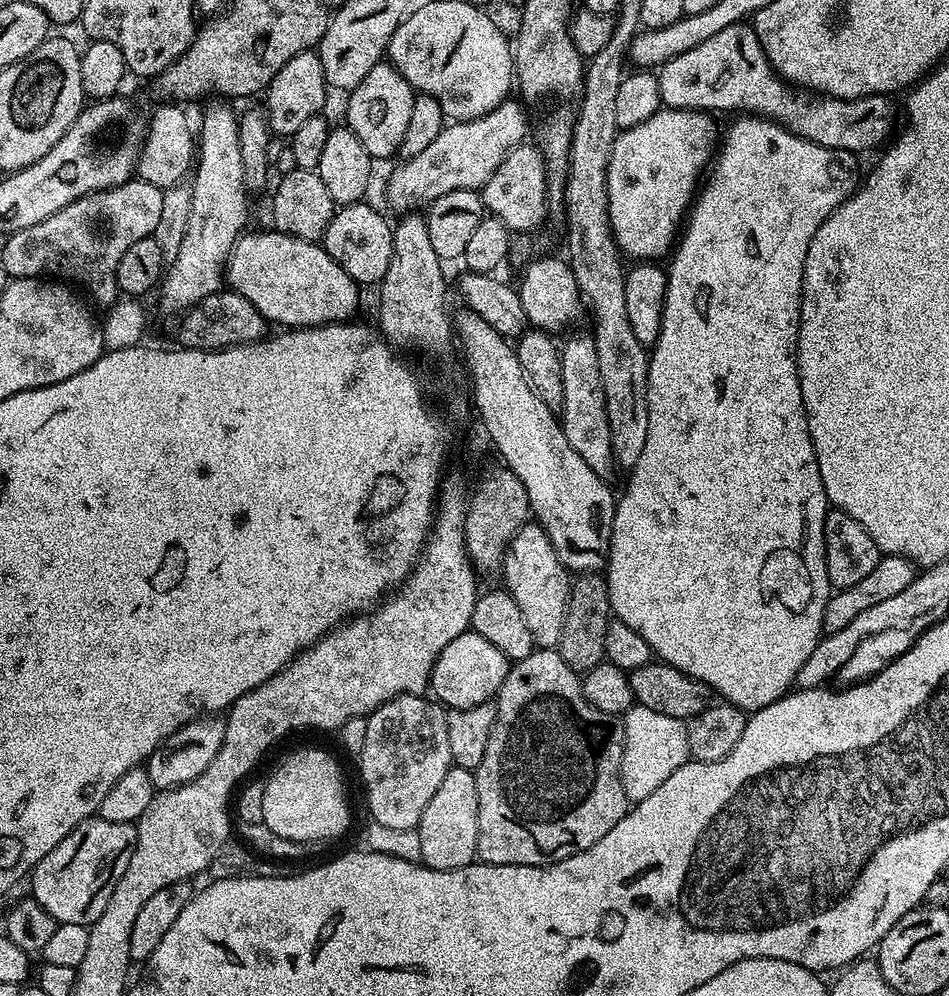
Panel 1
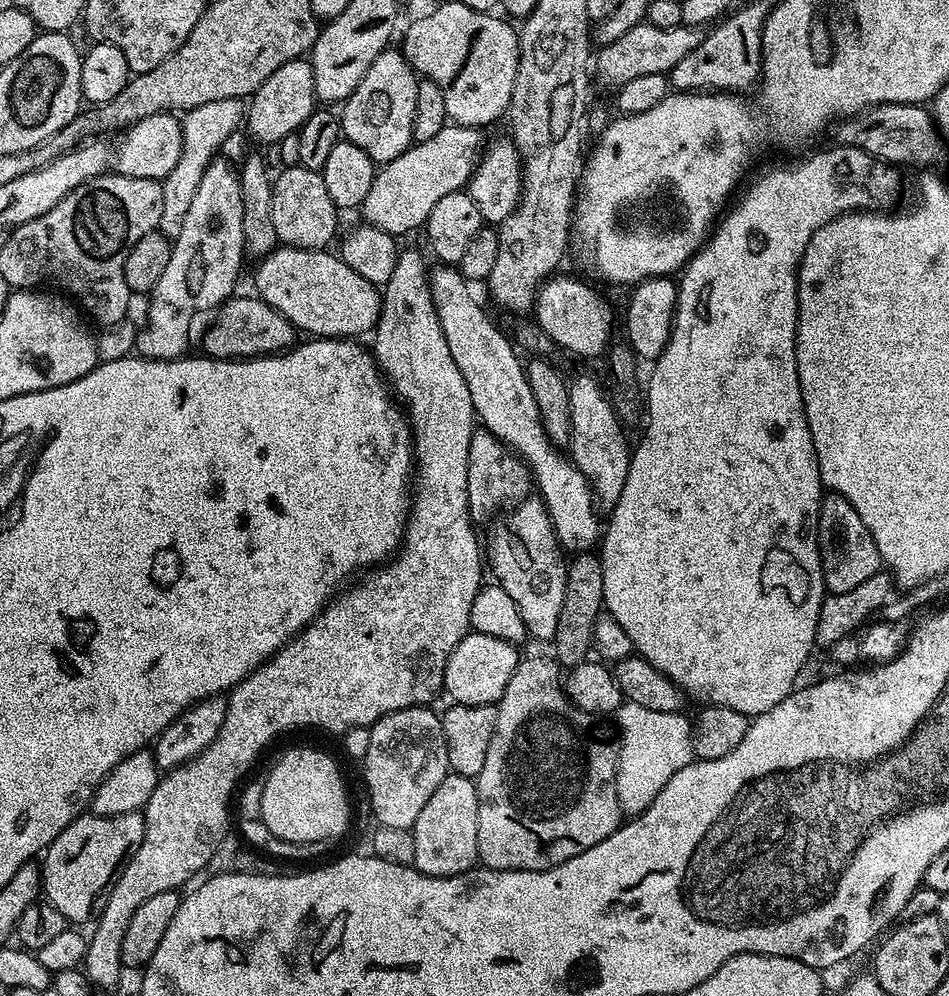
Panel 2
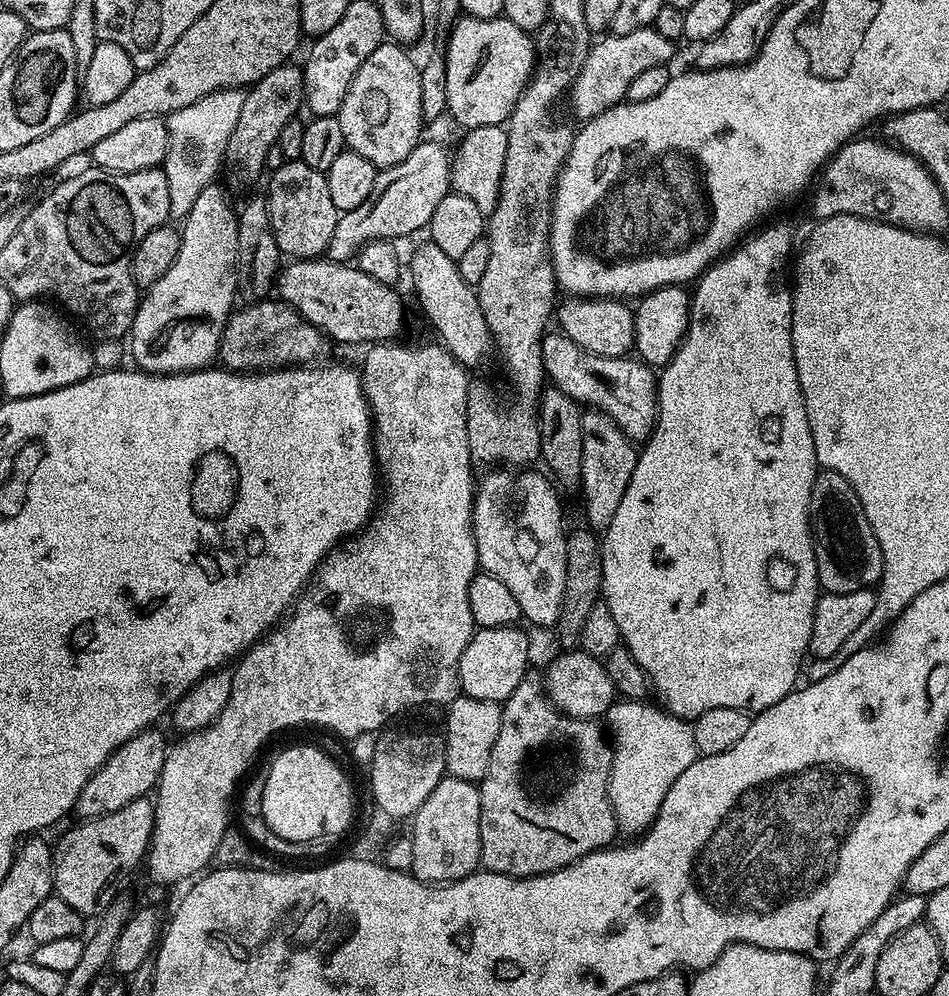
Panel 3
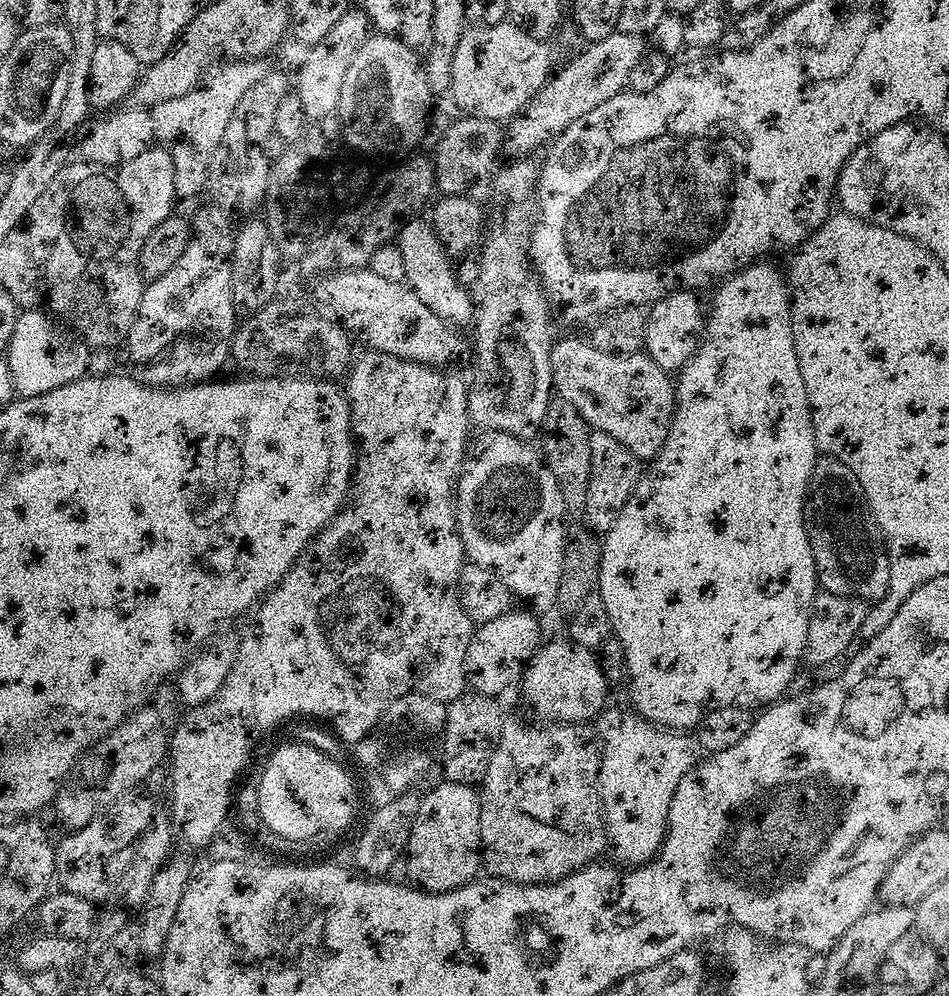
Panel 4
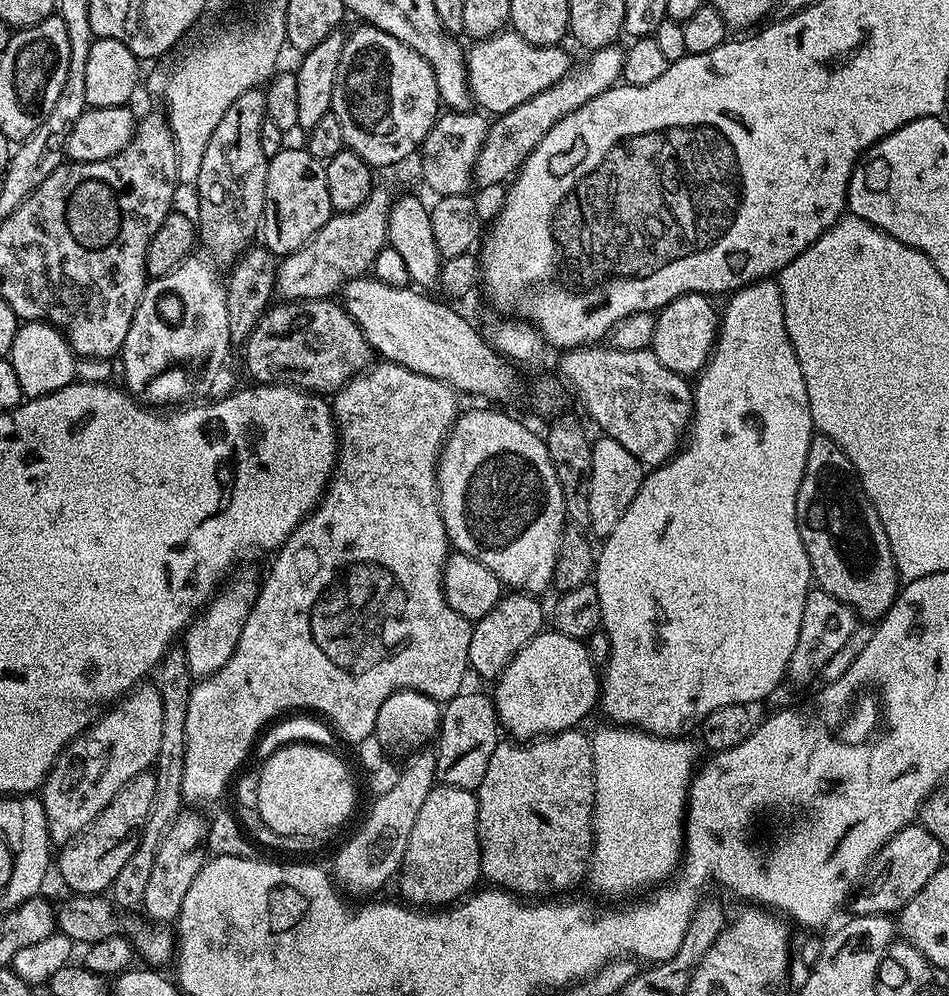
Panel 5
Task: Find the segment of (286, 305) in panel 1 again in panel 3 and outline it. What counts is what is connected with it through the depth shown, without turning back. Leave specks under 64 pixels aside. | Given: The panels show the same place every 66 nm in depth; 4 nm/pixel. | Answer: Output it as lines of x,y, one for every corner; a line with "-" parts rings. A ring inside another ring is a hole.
331,258
292,260
285,263
278,272
279,299
320,329
329,341
337,340
340,344
356,344
359,340
388,342
399,337
396,335
404,324
404,304
400,301
399,294
392,291
396,291
393,285
378,282
378,278
370,278
370,274
366,274
351,263
337,262

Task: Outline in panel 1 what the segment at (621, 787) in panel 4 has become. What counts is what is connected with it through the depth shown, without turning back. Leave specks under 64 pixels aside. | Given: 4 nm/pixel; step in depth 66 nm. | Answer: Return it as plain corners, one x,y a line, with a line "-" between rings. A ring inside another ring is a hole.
633,703
632,707
622,717
624,729
624,753
620,777
622,790
630,802
645,800
678,770
678,766
687,764
688,754
688,726
687,723
669,715
658,714
640,703

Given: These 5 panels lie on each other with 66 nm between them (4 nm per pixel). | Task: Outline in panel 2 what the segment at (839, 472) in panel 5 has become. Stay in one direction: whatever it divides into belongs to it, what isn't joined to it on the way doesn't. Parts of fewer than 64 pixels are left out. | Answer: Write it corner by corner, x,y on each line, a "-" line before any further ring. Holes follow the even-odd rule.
828,492
821,495
816,541
820,547
824,587
829,593
854,590
854,586
866,582
870,574
881,571
882,561
878,546
874,546
874,538
870,538
866,522
858,518
858,510
854,510
854,506
850,506
850,502
842,498
842,494

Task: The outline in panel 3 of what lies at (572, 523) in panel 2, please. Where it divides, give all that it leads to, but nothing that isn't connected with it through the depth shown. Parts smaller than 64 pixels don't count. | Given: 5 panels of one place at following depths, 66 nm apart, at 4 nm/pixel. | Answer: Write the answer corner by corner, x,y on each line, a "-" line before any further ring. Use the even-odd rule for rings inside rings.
424,242
413,250
412,261
409,264
407,261
406,268
407,271
408,268
412,271
412,286
420,298
421,308
440,335
437,336
439,343
465,369
473,370
472,368
478,367
490,350
493,351
494,343
479,305
477,289
462,278
456,261
450,258
450,254
438,250
438,246
431,242

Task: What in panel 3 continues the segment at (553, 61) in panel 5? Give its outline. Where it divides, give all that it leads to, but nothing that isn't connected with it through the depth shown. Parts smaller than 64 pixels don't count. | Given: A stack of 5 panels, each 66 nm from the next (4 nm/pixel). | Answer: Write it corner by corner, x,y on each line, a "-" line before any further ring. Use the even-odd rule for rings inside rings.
461,15
449,32
452,33
448,36
448,49
442,52
446,66
447,115
453,116
464,130
487,124
503,125
536,66
538,57
533,37
503,15
489,20

